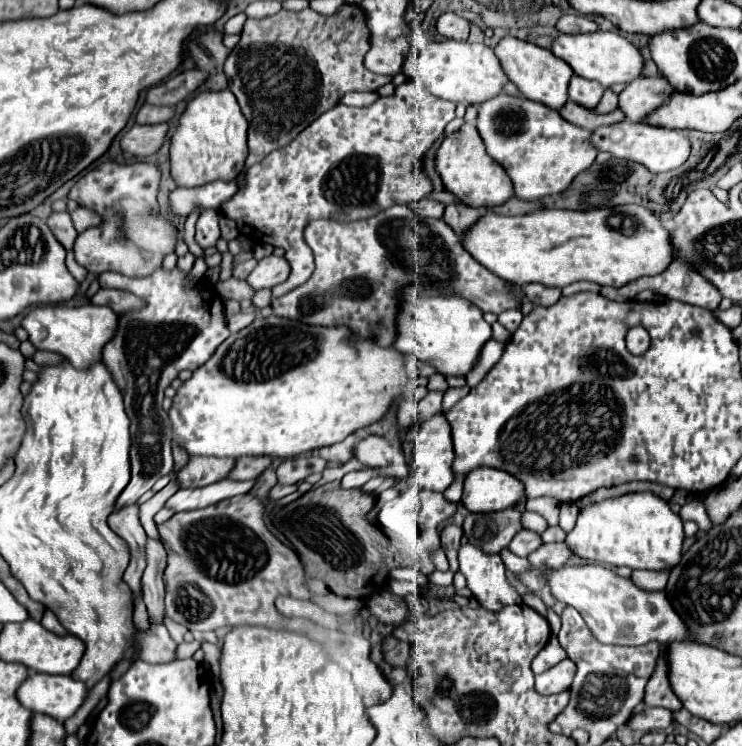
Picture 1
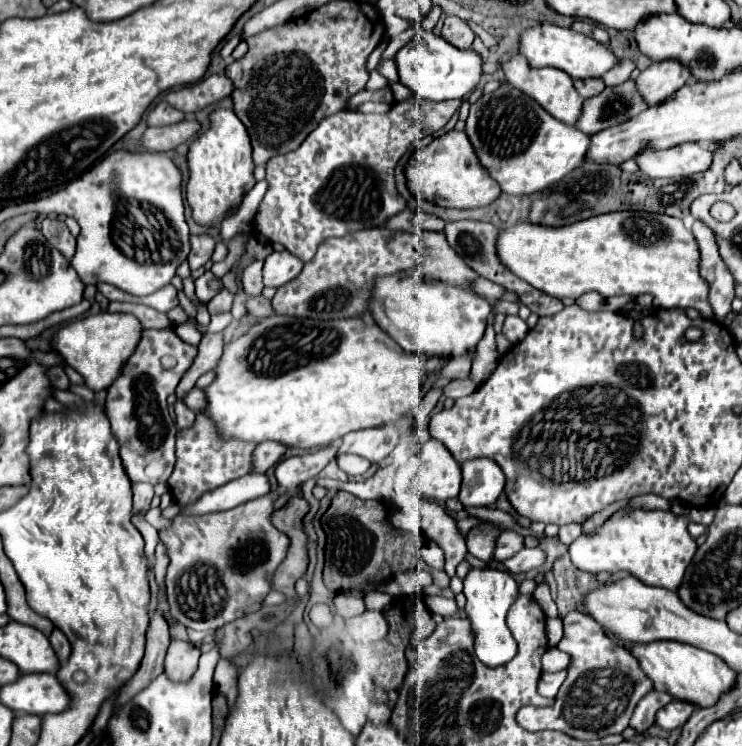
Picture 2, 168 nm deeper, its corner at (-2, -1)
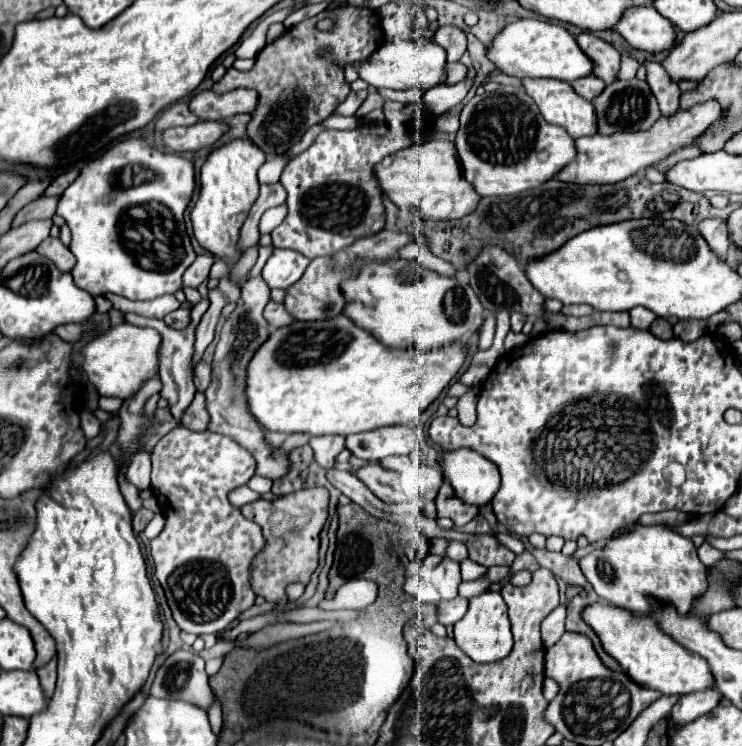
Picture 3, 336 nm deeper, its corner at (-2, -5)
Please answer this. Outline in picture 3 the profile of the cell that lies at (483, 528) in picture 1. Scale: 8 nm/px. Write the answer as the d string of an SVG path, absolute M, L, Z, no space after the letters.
M452 540L452 542L448 544L444 556L448 556L450 560L456 560L456 562L462 562L464 558L468 558L468 550L466 550L466 546L464 546L462 542L454 542L454 540Z

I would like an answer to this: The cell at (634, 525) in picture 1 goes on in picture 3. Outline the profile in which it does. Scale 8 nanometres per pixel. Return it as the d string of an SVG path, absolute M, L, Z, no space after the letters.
M636 526L634 532L610 540L602 552L590 552L580 560L580 568L596 594L618 608L650 614L652 602L672 604L678 614L688 614L696 598L708 588L708 570L698 560L690 538L672 532L670 526Z

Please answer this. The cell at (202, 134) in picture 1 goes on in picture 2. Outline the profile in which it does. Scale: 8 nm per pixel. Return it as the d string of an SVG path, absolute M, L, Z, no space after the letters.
M216 108L210 114L210 126L204 134L198 134L186 156L188 164L188 184L186 184L186 200L192 208L192 216L198 224L214 226L220 222L226 212L238 206L244 194L256 184L254 182L254 162L252 162L252 146L244 124L238 116L228 108Z

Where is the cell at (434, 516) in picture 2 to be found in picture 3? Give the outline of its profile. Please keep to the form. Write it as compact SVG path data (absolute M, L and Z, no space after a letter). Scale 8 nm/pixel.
M444 558L432 572L432 582L438 588L440 596L444 600L452 600L458 596L458 584L462 582L460 578L460 564L454 560Z

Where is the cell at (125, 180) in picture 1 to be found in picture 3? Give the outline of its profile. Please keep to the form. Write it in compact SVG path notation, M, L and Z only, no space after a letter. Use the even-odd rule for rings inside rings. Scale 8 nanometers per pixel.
M142 138L116 142L100 158L88 162L58 202L58 214L66 220L72 232L70 250L78 260L72 270L76 286L92 296L114 292L128 300L152 300L182 290L182 274L196 258L184 226L184 210L194 188L194 164L188 158L176 156L174 152L162 152ZM156 228L158 238L152 234Z

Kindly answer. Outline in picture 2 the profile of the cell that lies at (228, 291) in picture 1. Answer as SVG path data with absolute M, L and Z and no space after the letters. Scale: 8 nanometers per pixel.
M246 296L246 308L250 314L254 314L258 318L266 318L266 316L274 314L270 300L266 300L264 296Z

